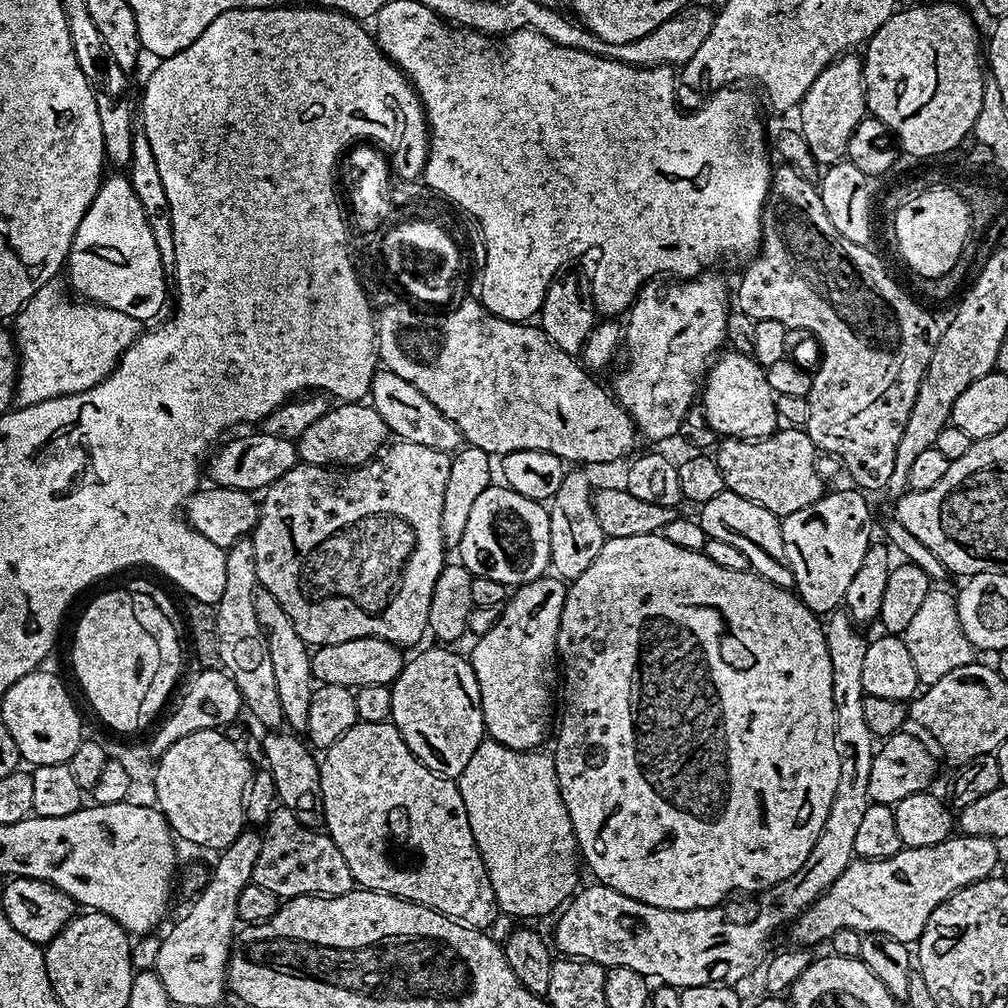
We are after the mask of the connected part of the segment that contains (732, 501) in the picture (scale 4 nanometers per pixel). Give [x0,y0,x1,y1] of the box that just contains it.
[698,490,794,589]

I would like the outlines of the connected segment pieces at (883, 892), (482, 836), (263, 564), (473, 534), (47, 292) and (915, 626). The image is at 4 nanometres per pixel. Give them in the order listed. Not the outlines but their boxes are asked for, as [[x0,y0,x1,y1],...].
[[790,834,1000,946],[458,738,578,916],[251,440,452,646],[458,482,552,586],[14,282,142,406],[902,590,974,686]]

